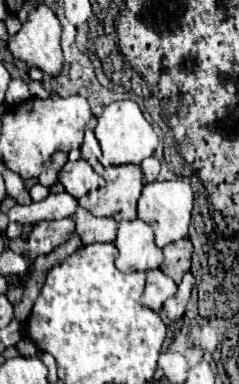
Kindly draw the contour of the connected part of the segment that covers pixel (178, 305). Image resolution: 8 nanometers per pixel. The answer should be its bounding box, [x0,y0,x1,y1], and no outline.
[163,273,195,319]

